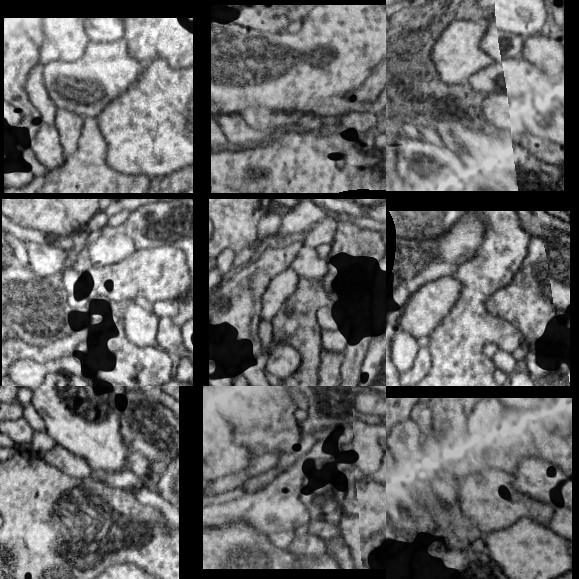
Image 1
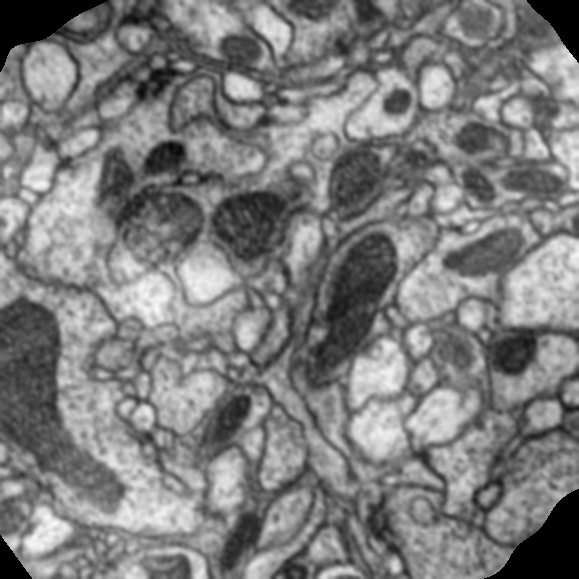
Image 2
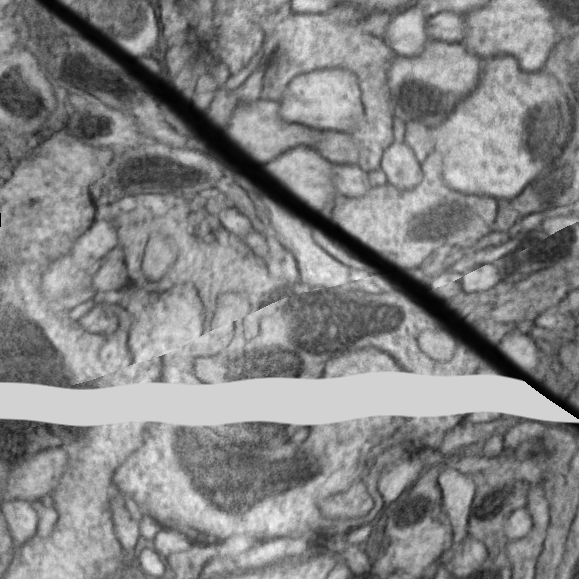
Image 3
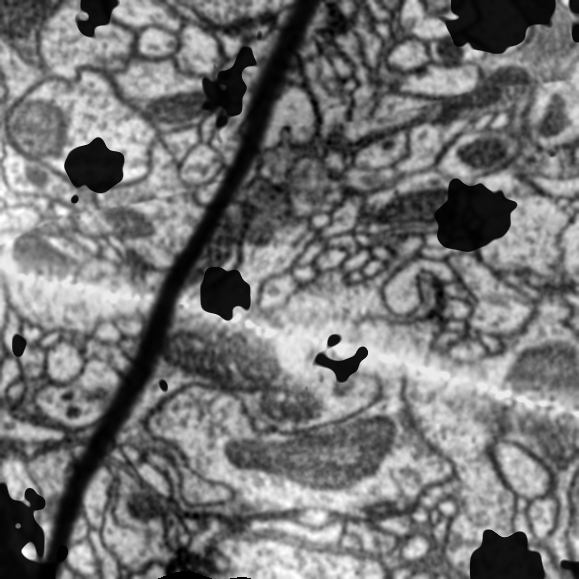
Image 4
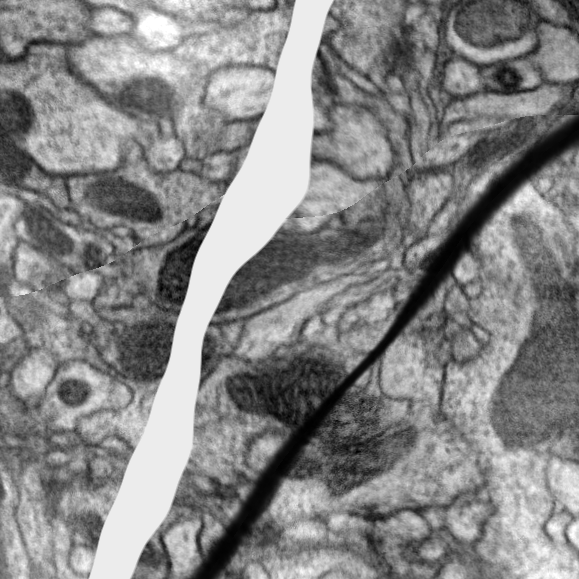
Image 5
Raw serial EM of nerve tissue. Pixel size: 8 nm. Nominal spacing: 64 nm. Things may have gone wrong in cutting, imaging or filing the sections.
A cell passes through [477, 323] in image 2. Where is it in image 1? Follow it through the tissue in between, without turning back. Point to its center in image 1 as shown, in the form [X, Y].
[49, 151]

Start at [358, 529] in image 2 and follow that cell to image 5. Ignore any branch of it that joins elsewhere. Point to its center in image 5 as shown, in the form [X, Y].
[426, 31]

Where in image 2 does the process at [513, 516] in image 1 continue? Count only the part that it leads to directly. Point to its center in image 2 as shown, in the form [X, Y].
[375, 430]

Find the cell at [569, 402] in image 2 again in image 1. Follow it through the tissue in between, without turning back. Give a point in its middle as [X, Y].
[104, 28]

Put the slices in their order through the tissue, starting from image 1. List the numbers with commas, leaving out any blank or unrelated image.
1, 4, 3, 5, 2

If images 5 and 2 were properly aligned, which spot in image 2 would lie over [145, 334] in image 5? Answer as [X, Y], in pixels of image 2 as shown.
[372, 192]

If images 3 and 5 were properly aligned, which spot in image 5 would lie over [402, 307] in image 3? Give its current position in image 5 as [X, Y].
[227, 378]

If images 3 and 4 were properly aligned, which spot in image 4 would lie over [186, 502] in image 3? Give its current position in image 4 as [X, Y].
[378, 484]

